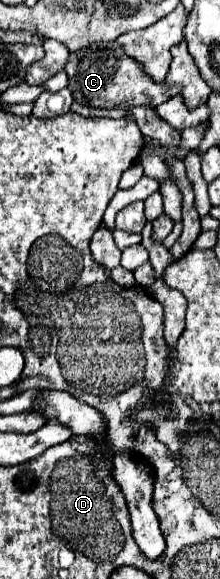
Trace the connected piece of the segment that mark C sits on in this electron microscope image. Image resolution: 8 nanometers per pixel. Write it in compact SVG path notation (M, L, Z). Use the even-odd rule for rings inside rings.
M95 42L87 48L69 54L69 62L65 64L65 72L69 76L69 90L75 100L81 104L89 104L93 108L133 108L133 106L157 107L181 92L179 84L167 84L151 80L143 66L129 58L125 50L117 42Z

